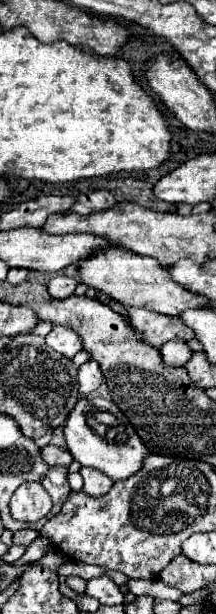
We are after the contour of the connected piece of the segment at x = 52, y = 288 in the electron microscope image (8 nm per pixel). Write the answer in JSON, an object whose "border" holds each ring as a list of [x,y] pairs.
{"border":[[[58,275],[58,277],[50,279],[48,291],[50,291],[50,295],[52,295],[54,299],[66,299],[66,297],[70,297],[70,295],[74,293],[76,285],[78,285],[76,279],[66,277],[66,275]]]}

